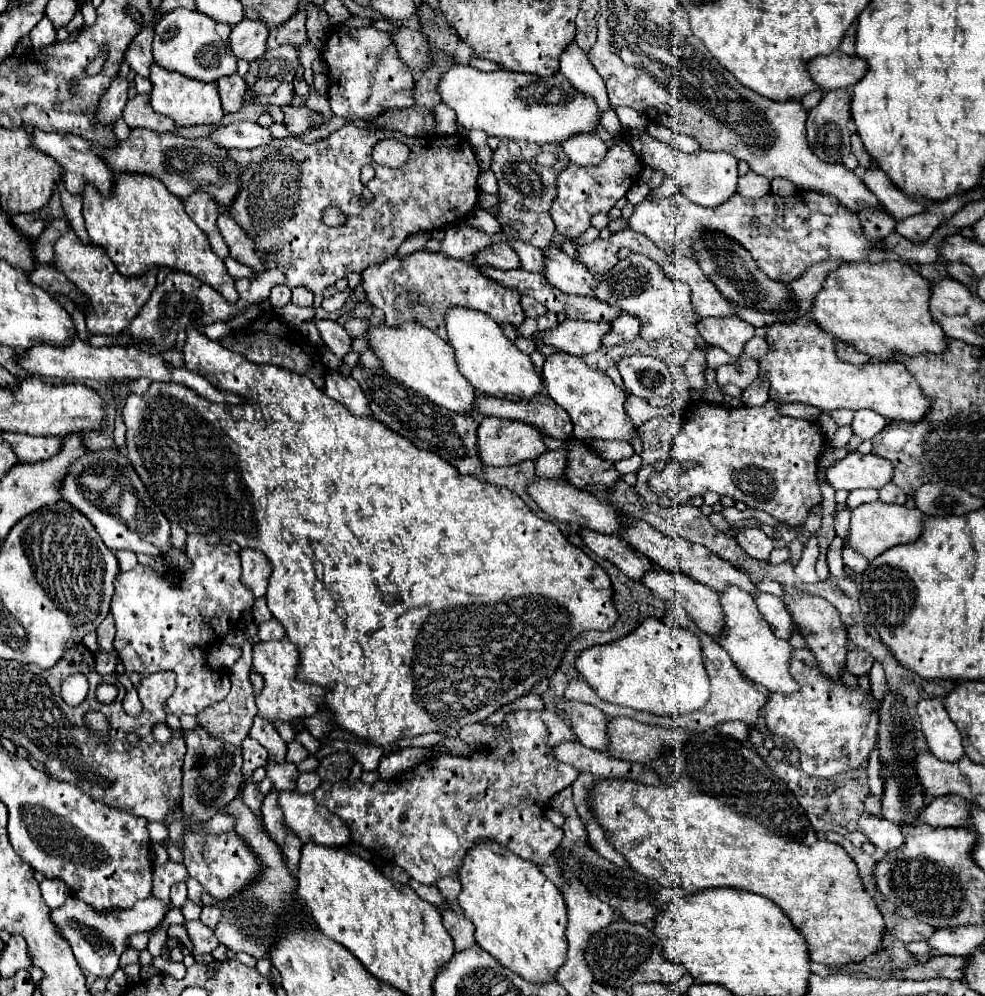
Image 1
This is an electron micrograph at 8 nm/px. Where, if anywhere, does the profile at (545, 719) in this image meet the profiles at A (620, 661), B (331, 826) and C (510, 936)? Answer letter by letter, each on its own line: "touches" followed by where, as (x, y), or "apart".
A: apart
B: touches (336, 814)
C: touches (502, 845)

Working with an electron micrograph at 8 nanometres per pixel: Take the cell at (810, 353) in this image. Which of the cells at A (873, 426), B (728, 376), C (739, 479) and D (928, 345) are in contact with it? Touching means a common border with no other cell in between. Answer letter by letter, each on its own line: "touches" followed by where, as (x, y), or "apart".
A: touches (873, 411)
B: touches (758, 369)
C: touches (776, 400)
D: touches (820, 328)

